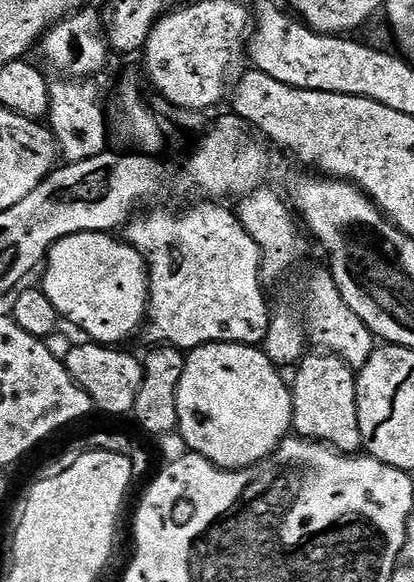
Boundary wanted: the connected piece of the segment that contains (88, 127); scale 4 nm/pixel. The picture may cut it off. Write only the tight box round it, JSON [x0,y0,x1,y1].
[47,79,106,163]

